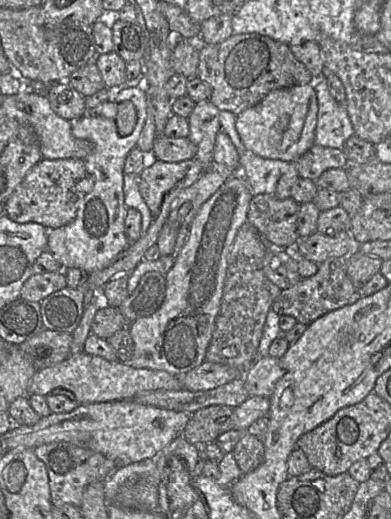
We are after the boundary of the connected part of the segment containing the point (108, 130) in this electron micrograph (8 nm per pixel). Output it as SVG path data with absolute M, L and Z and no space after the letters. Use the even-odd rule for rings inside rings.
M145 87L121 90L114 102L106 102L96 108L87 109L84 116L71 121L75 138L93 144L93 151L83 160L94 176L94 187L81 202L75 219L62 227L50 230L48 250L61 264L63 270L79 268L87 273L109 266L129 245L124 231L127 207L124 203L124 165L129 152L137 147L147 118L147 92ZM130 100L137 108L137 124L133 132L122 136L118 132L116 116L120 103Z

